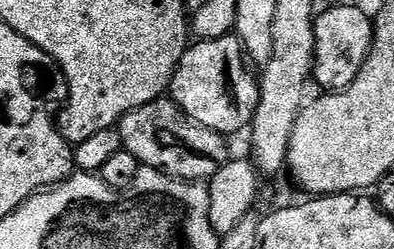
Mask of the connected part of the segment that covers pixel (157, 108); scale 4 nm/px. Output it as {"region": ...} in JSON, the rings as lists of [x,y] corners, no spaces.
{"region":[[[167,97],[133,109],[119,120],[117,130],[122,150],[133,153],[140,165],[187,183],[210,181],[229,162],[228,140],[219,132],[195,123]]]}

